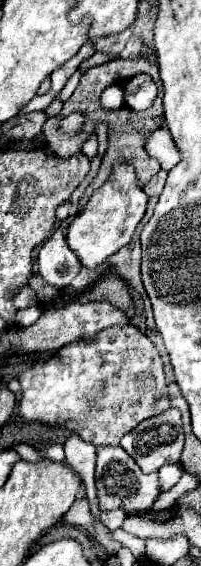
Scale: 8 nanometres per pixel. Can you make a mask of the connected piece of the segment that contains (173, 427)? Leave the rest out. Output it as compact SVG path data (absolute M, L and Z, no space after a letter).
M169 408L157 416L143 420L139 426L135 426L129 434L121 438L121 446L143 468L143 472L157 472L163 464L179 462L183 442L185 442L185 434L181 428L181 412L177 408Z

